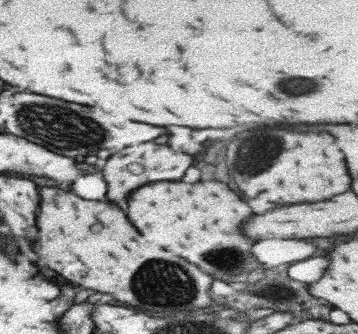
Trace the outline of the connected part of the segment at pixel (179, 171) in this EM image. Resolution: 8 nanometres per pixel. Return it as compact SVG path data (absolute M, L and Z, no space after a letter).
M143 142L143 144L137 144L137 146L125 148L121 152L115 152L107 160L107 164L103 168L105 180L109 184L107 198L111 202L119 202L119 200L125 200L139 186L145 186L149 182L157 182L157 180L181 180L181 176L191 166L191 162L193 162L193 158L189 154L173 150L167 144L155 144L155 142Z

